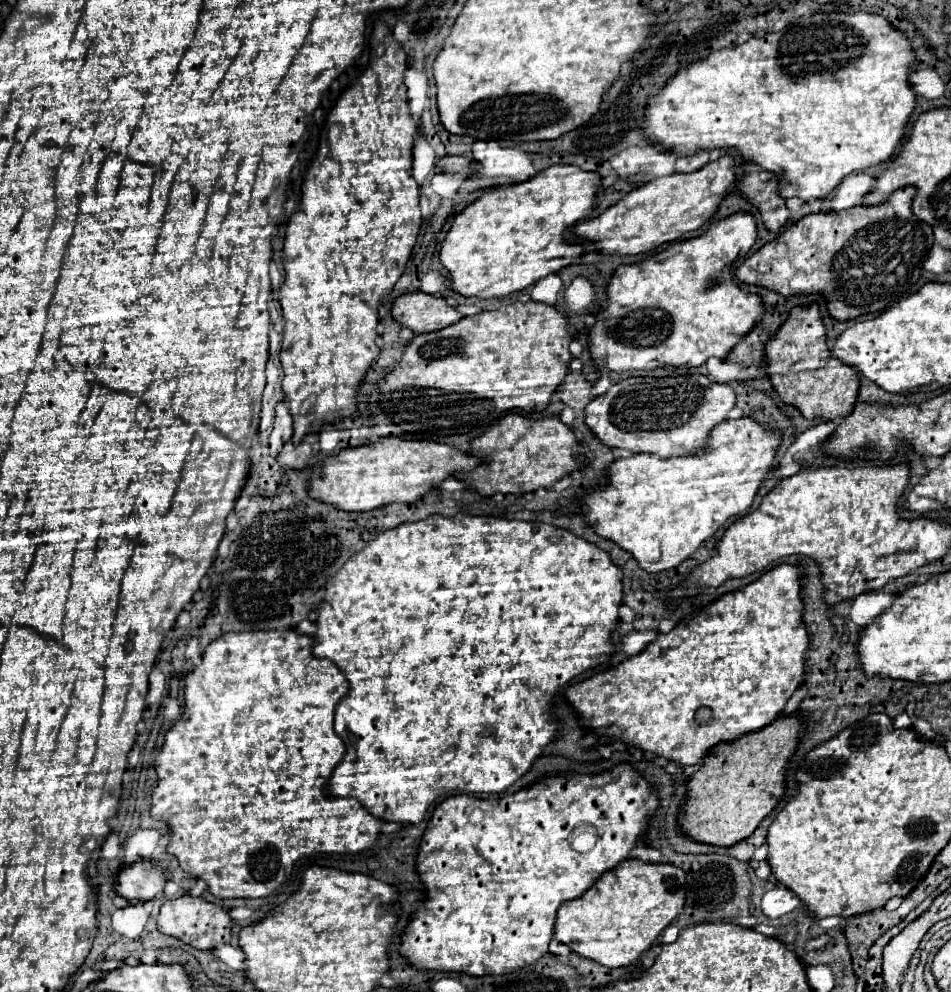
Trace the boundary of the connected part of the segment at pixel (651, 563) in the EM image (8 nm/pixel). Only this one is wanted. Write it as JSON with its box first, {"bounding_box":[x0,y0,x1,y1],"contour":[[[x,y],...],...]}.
{"bounding_box":[583,416,783,574],"contour":[[[743,416],[717,424],[705,448],[691,456],[657,458],[649,454],[635,454],[629,458],[619,458],[609,466],[607,484],[599,486],[593,494],[583,498],[583,514],[599,536],[617,542],[639,562],[643,570],[651,574],[671,570],[687,560],[729,518],[745,514],[751,508],[759,486],[773,470],[781,438],[783,436],[779,430]]]}

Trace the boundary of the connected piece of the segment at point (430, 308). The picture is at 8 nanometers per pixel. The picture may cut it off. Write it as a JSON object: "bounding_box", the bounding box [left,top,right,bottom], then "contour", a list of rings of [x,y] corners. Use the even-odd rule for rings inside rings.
{"bounding_box":[391,292,463,334],"contour":[[[409,292],[395,300],[391,314],[405,328],[421,334],[435,332],[445,326],[451,326],[463,318],[463,314],[449,306],[445,298],[425,294],[425,292]]]}

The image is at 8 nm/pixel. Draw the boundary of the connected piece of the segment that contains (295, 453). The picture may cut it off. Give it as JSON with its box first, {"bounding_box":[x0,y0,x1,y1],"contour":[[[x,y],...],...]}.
{"bounding_box":[277,434,319,472],"contour":[[[309,434],[305,436],[305,440],[299,446],[293,446],[293,442],[287,442],[281,450],[281,454],[277,456],[279,466],[283,468],[291,468],[297,472],[307,470],[309,462],[319,454],[319,436],[317,434]]]}

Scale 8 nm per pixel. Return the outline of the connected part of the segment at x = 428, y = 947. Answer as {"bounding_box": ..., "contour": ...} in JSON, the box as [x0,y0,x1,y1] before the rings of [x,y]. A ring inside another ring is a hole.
{"bounding_box":[401,764,659,976],"contour":[[[617,764],[607,772],[601,774],[565,774],[565,776],[549,776],[533,786],[521,788],[519,792],[513,794],[505,794],[501,798],[475,798],[475,796],[467,796],[467,794],[457,794],[457,796],[449,796],[445,798],[433,812],[427,830],[423,834],[423,842],[421,842],[421,850],[417,856],[417,870],[421,874],[423,884],[427,886],[427,900],[423,904],[423,908],[419,908],[413,916],[413,920],[409,922],[409,926],[405,928],[403,936],[401,936],[401,954],[419,970],[437,970],[437,972],[465,972],[471,976],[485,976],[485,974],[505,974],[505,972],[513,972],[517,968],[523,968],[525,964],[533,964],[537,962],[541,956],[545,956],[549,952],[549,942],[553,938],[553,924],[555,924],[555,914],[557,908],[567,902],[567,900],[575,900],[581,894],[585,894],[601,876],[603,872],[609,872],[611,868],[615,868],[617,864],[621,864],[623,860],[629,858],[631,850],[637,846],[639,838],[645,836],[649,820],[653,818],[655,810],[659,808],[659,790],[643,778],[643,774],[639,774],[631,764]],[[583,824],[591,824],[597,828],[597,844],[593,850],[589,852],[577,852],[571,848],[571,834],[577,826]]]}

